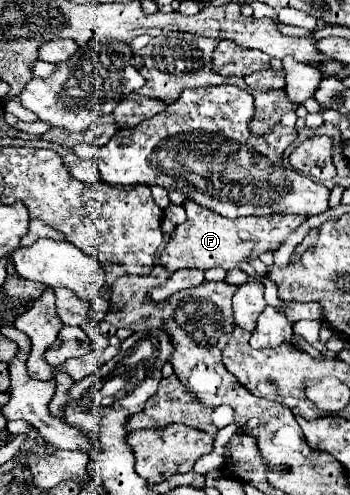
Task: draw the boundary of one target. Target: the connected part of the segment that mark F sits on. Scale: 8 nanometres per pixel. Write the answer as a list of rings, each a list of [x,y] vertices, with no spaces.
[[[185,200],[183,204],[187,212],[187,220],[177,224],[159,262],[165,270],[177,272],[181,268],[201,268],[209,270],[221,266],[225,270],[237,268],[249,256],[259,256],[267,250],[277,250],[283,240],[307,218],[305,216],[291,216],[291,214],[269,214],[269,216],[249,216],[249,218],[223,218],[209,208],[195,204],[193,200]]]

